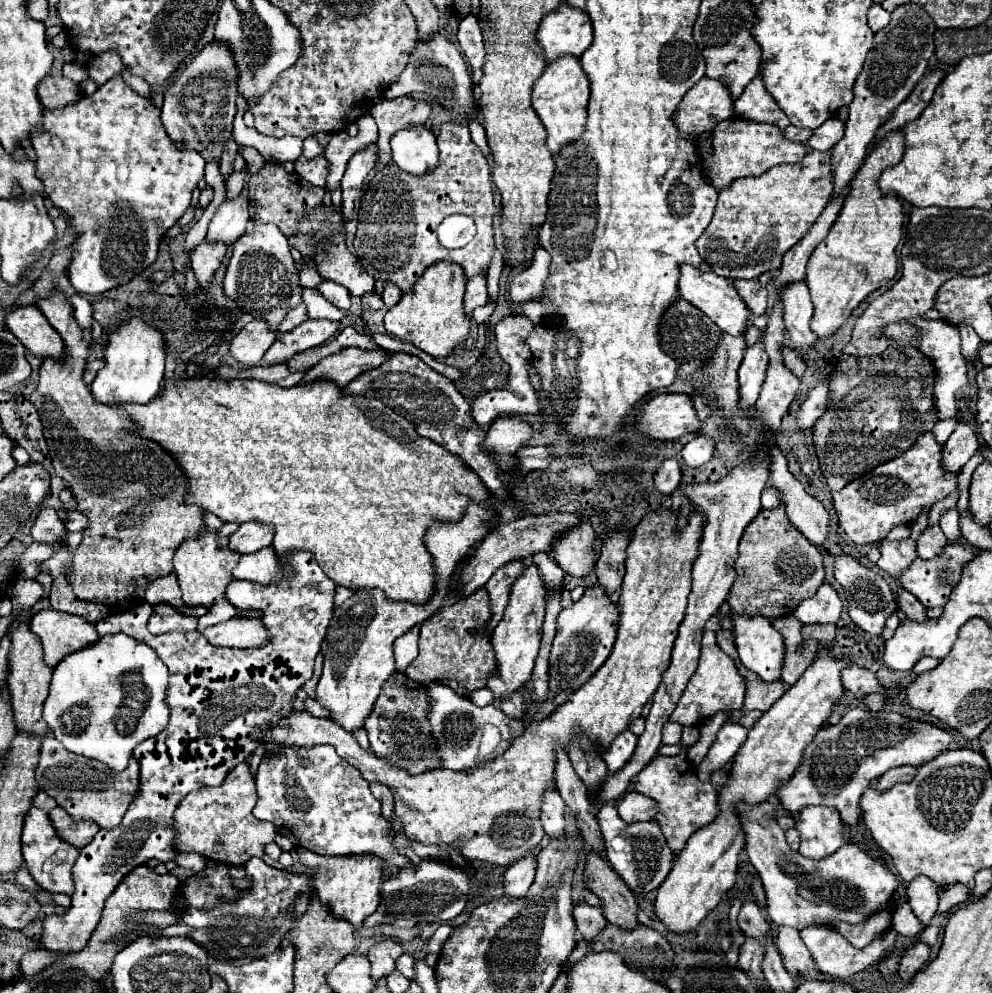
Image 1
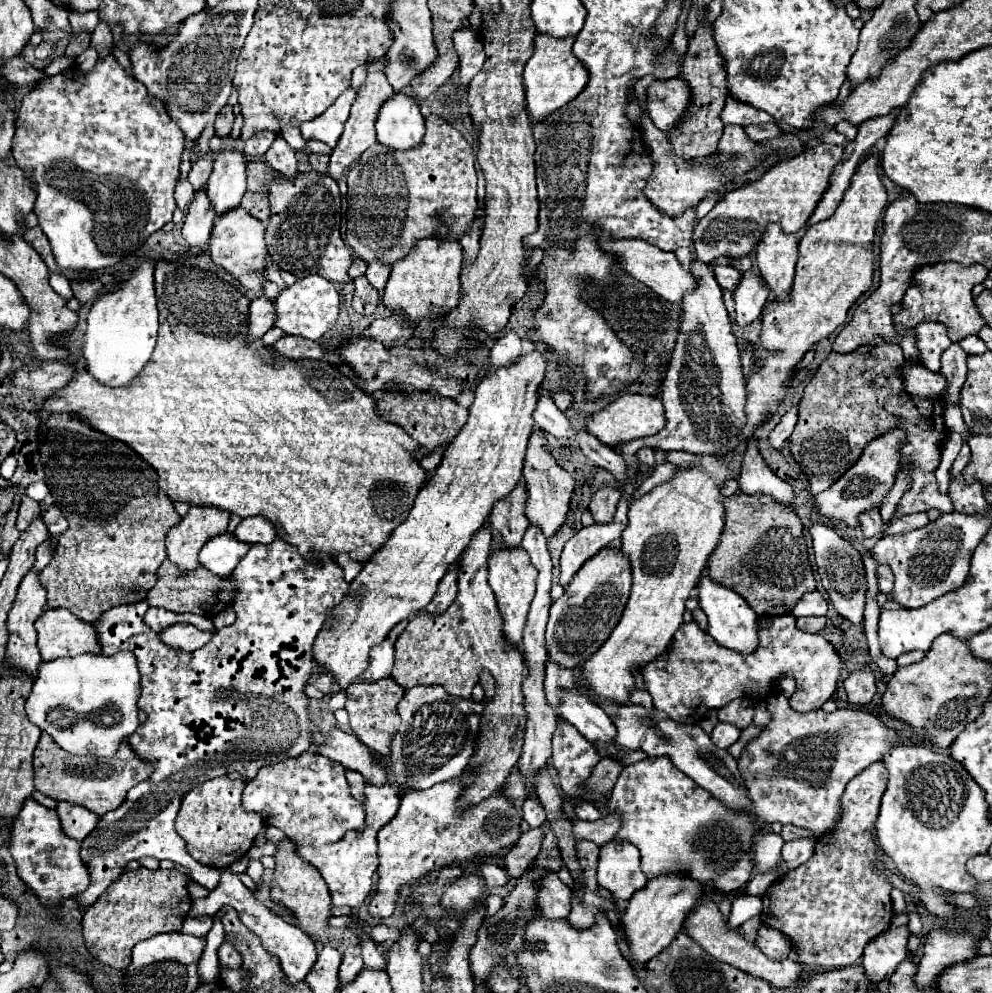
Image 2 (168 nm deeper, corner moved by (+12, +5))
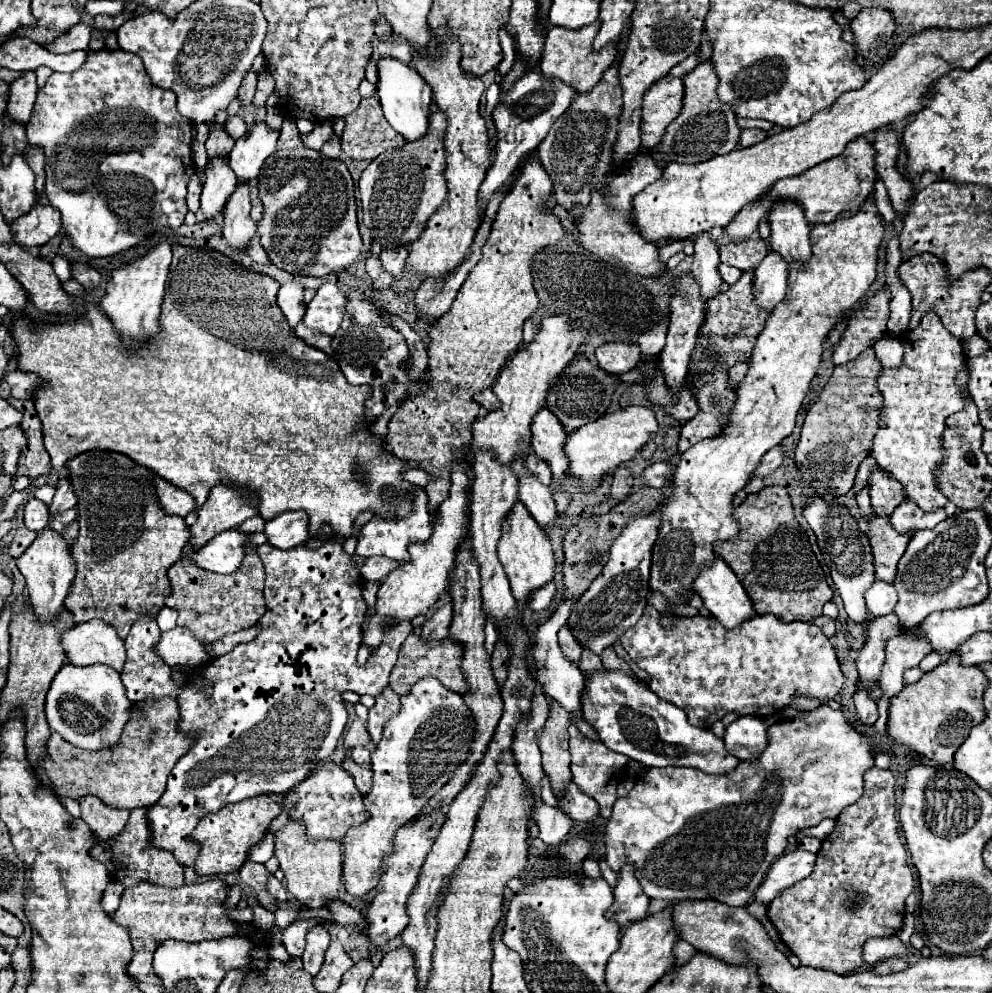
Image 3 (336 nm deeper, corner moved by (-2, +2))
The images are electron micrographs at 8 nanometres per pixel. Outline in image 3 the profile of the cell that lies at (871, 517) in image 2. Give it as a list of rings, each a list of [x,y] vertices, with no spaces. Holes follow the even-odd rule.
[[[874,469],[874,473],[868,479],[870,487],[870,499],[872,499],[872,509],[876,515],[892,515],[892,511],[906,499],[902,485],[884,473],[882,469]]]

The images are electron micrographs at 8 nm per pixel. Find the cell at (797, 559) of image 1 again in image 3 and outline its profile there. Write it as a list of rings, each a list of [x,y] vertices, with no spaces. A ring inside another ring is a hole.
[[[778,485],[764,487],[762,491],[748,495],[742,501],[742,505],[734,507],[732,515],[734,515],[740,531],[730,541],[716,541],[714,553],[718,557],[722,557],[730,565],[730,569],[736,573],[736,577],[744,585],[744,589],[754,605],[754,611],[758,615],[772,613],[774,617],[778,617],[784,623],[812,621],[814,617],[822,615],[822,607],[828,601],[832,601],[832,589],[828,587],[828,583],[824,579],[824,571],[810,549],[806,533],[802,531],[802,527],[794,519],[794,507],[792,507],[788,491],[784,487],[778,487]]]

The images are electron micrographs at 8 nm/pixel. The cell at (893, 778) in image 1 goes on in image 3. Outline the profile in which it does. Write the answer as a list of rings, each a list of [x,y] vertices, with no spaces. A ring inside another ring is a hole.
[[[870,767],[864,773],[864,793],[858,803],[848,805],[836,819],[834,831],[822,841],[822,849],[816,855],[814,871],[808,879],[784,889],[768,909],[768,919],[778,929],[780,939],[806,967],[828,969],[838,975],[848,975],[864,965],[862,945],[870,937],[890,937],[902,929],[904,899],[914,891],[914,877],[908,865],[906,847],[898,835],[894,785],[896,777],[890,769]]]

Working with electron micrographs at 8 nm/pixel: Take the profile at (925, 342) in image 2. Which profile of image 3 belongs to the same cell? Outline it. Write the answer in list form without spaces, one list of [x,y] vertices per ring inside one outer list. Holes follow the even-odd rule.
[[[928,313],[916,329],[904,331],[898,339],[904,347],[902,365],[894,369],[884,367],[876,381],[884,405],[870,453],[880,469],[888,471],[904,485],[910,501],[924,511],[936,511],[946,505],[946,497],[936,489],[932,469],[942,457],[940,437],[946,417],[966,405],[966,399],[956,385],[956,375],[964,367],[966,353],[962,341],[944,329],[936,313]]]

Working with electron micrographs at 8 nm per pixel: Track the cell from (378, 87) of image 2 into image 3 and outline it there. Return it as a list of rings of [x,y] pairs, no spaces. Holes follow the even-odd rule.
[[[392,31],[388,39],[374,37],[374,41],[372,41],[372,61],[376,63],[380,57],[396,57],[398,61],[404,61],[410,65],[412,63],[412,47],[404,37],[396,35]]]

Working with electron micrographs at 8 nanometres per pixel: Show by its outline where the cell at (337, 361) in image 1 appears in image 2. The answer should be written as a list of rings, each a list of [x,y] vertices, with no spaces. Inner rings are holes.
[[[386,318],[386,320],[374,320],[364,332],[360,334],[362,338],[372,338],[382,342],[388,350],[402,346],[414,330],[406,330],[406,326],[398,326],[398,318]]]

